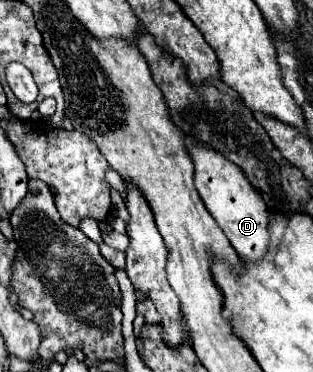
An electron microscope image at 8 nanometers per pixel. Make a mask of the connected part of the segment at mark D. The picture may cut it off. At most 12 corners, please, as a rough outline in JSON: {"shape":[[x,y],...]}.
{"shape":[[187,138],[195,188],[235,252],[263,260],[269,212],[241,168]]}

